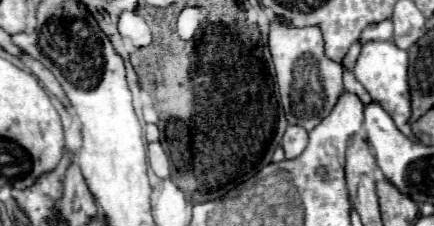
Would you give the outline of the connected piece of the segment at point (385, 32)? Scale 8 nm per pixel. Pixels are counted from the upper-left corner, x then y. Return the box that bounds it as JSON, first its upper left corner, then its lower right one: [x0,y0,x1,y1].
[360,19,392,45]

